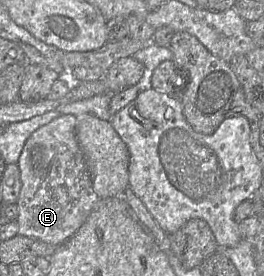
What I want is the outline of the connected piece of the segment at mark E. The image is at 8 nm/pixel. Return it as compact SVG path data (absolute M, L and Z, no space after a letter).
M62 114L38 128L25 142L17 163L21 179L17 234L60 245L81 227L101 199L93 189L76 137L76 123L75 115Z

